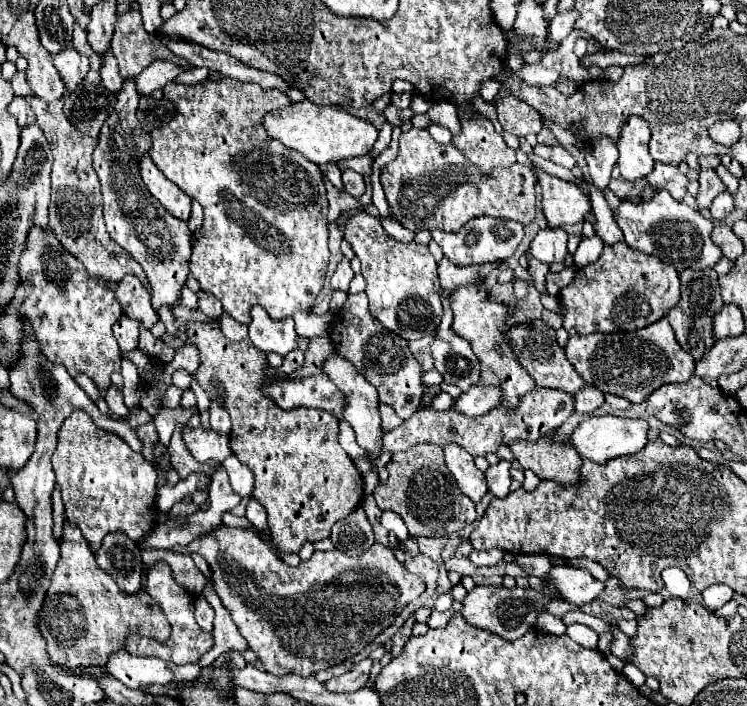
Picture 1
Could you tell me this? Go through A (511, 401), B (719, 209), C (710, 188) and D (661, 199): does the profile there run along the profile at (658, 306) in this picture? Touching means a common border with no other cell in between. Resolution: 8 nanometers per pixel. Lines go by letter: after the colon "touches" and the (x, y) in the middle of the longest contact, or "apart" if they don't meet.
A: apart
B: apart
C: apart
D: touches (651, 255)

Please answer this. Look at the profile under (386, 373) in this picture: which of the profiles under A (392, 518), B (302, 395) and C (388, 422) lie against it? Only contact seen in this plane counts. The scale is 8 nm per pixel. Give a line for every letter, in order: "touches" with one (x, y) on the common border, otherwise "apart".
A: apart
B: apart
C: touches (393, 409)

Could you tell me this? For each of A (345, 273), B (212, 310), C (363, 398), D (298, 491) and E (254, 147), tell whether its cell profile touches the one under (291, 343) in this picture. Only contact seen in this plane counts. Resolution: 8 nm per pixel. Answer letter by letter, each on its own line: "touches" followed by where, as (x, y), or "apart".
A: apart
B: apart
C: apart
D: touches (255, 346)
E: touches (266, 314)

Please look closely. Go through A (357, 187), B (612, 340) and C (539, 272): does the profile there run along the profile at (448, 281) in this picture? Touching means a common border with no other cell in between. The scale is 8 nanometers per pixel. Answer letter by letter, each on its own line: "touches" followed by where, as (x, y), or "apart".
A: apart
B: apart
C: apart

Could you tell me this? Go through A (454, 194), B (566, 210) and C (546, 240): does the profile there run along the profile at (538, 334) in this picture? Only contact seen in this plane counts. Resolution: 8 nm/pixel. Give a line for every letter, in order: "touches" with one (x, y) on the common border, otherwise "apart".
A: apart
B: apart
C: apart

